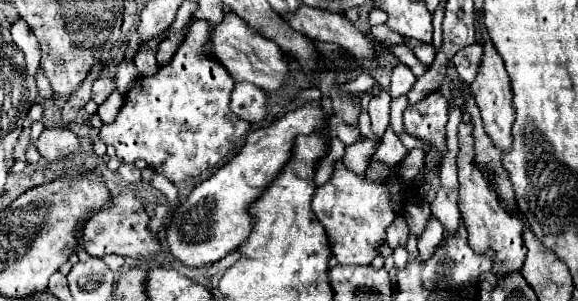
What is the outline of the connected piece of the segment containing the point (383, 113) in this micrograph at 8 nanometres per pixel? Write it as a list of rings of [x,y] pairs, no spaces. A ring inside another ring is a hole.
[[[383,87],[379,97],[373,97],[369,101],[369,115],[371,115],[371,127],[373,133],[377,137],[381,137],[389,125],[389,103],[391,103],[391,95],[389,95],[389,87]]]

